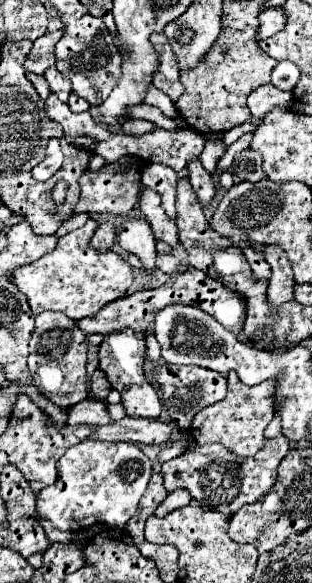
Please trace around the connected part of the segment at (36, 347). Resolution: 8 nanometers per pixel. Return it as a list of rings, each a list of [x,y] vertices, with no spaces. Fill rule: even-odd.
[[[42,311],[36,315],[36,329],[30,339],[28,369],[32,373],[34,385],[44,393],[52,403],[60,407],[72,407],[88,397],[88,379],[86,379],[86,335],[62,313]]]

